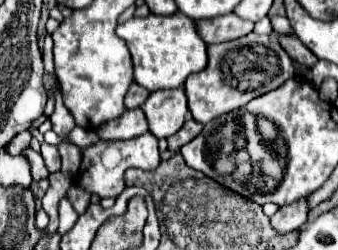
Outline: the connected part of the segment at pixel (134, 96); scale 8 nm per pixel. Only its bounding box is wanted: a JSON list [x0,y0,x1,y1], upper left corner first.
[124,83,150,109]

